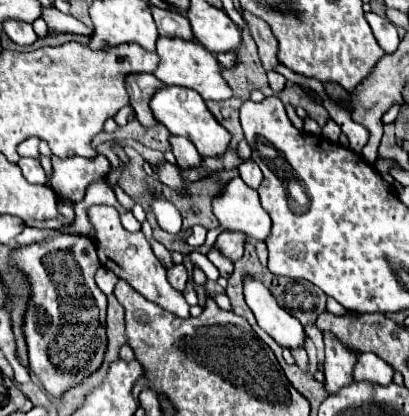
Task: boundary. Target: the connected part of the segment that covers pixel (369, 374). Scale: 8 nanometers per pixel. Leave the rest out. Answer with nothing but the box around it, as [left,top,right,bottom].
[353,353,393,385]

